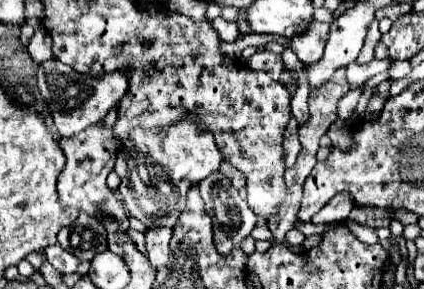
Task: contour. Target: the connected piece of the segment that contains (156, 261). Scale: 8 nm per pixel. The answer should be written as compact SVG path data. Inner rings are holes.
M152 226L146 232L146 256L154 268L164 268L170 260L170 242L172 238L172 228L162 228L162 226Z

